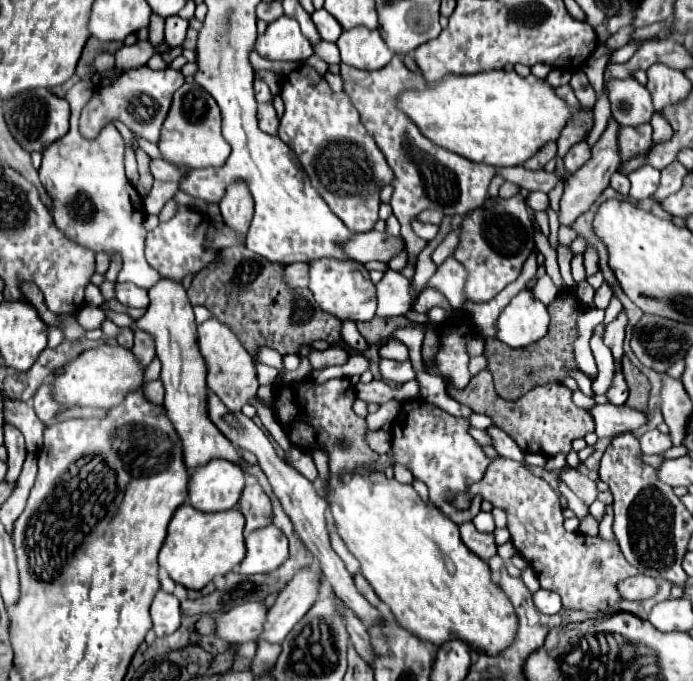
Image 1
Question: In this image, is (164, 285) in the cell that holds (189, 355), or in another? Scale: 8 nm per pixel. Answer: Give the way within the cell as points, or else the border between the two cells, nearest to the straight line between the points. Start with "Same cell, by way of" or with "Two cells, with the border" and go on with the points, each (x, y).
Same cell, by way of (173, 325)

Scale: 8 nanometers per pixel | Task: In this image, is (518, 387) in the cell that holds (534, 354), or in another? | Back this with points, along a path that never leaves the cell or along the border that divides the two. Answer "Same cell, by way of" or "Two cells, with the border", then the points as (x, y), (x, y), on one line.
Same cell, by way of (522, 369)

